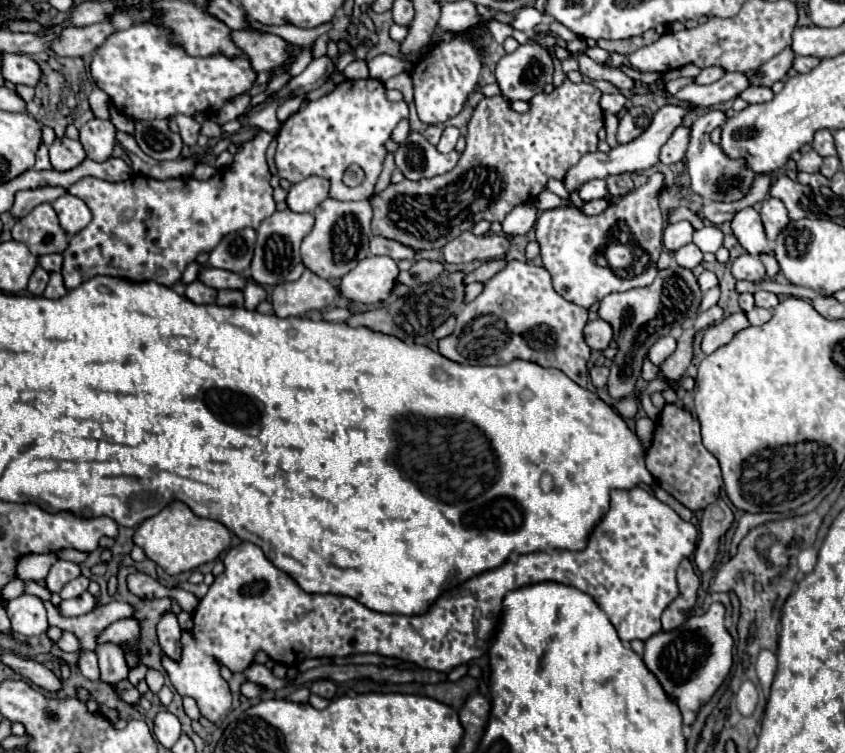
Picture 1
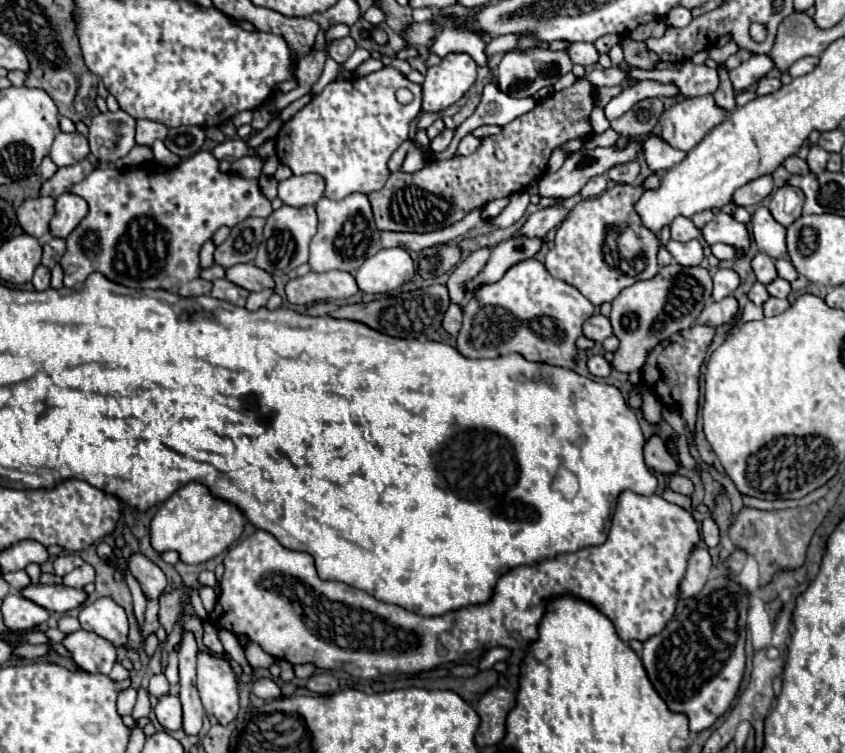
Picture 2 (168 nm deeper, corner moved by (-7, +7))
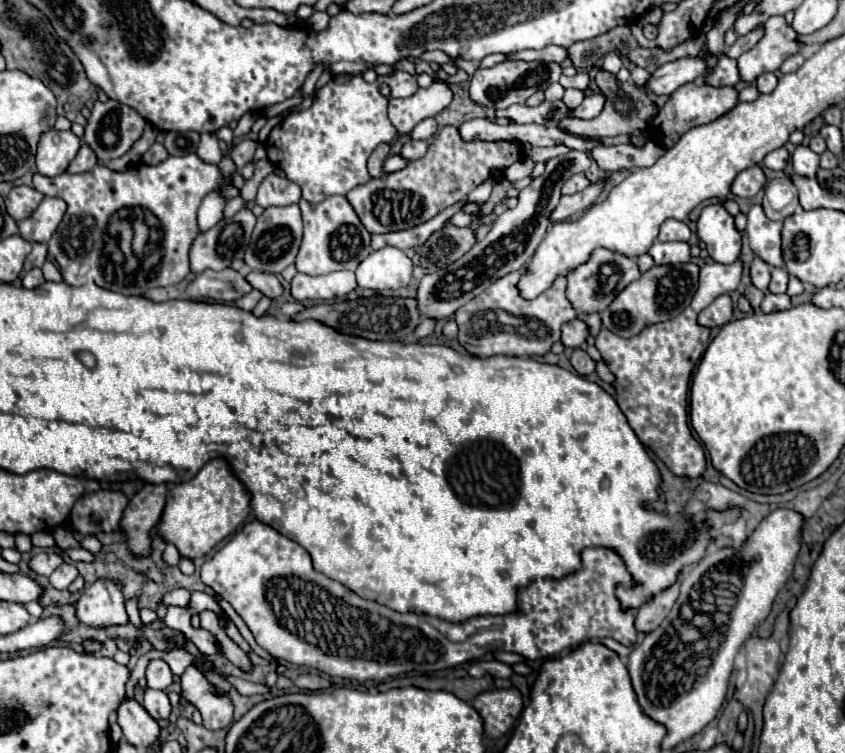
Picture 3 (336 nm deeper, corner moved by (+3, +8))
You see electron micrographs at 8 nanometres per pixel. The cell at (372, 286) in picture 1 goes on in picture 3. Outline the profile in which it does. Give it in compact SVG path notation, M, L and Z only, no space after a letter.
M385 246L369 254L355 270L359 288L371 290L397 290L411 282L413 264L403 250Z

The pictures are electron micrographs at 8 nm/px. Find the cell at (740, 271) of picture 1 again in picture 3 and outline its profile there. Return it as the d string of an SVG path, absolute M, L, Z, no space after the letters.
M753 258L753 262L751 262L751 282L761 292L767 292L767 286L769 286L769 266L761 258Z

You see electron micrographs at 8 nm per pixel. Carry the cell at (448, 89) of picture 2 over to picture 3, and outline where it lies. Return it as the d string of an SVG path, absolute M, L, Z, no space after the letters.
M433 80L429 88L419 88L411 98L389 100L389 120L399 134L409 134L421 120L437 116L453 100L453 92L447 82Z

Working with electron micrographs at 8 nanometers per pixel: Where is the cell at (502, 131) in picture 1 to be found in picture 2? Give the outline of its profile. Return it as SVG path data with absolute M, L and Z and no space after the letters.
M581 77L569 89L537 101L533 111L507 123L499 135L485 137L481 149L473 155L455 155L449 161L437 161L413 175L403 171L391 173L383 189L367 195L377 229L429 233L463 219L473 207L525 191L533 179L539 179L547 171L547 161L555 147L569 139L587 139L591 135L591 109L593 85Z

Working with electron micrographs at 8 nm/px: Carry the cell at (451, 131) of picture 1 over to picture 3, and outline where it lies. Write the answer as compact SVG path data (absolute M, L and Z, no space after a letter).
M409 140L403 146L401 156L407 158L407 160L417 160L417 158L423 158L427 154L427 148L429 148L429 142L427 140Z

